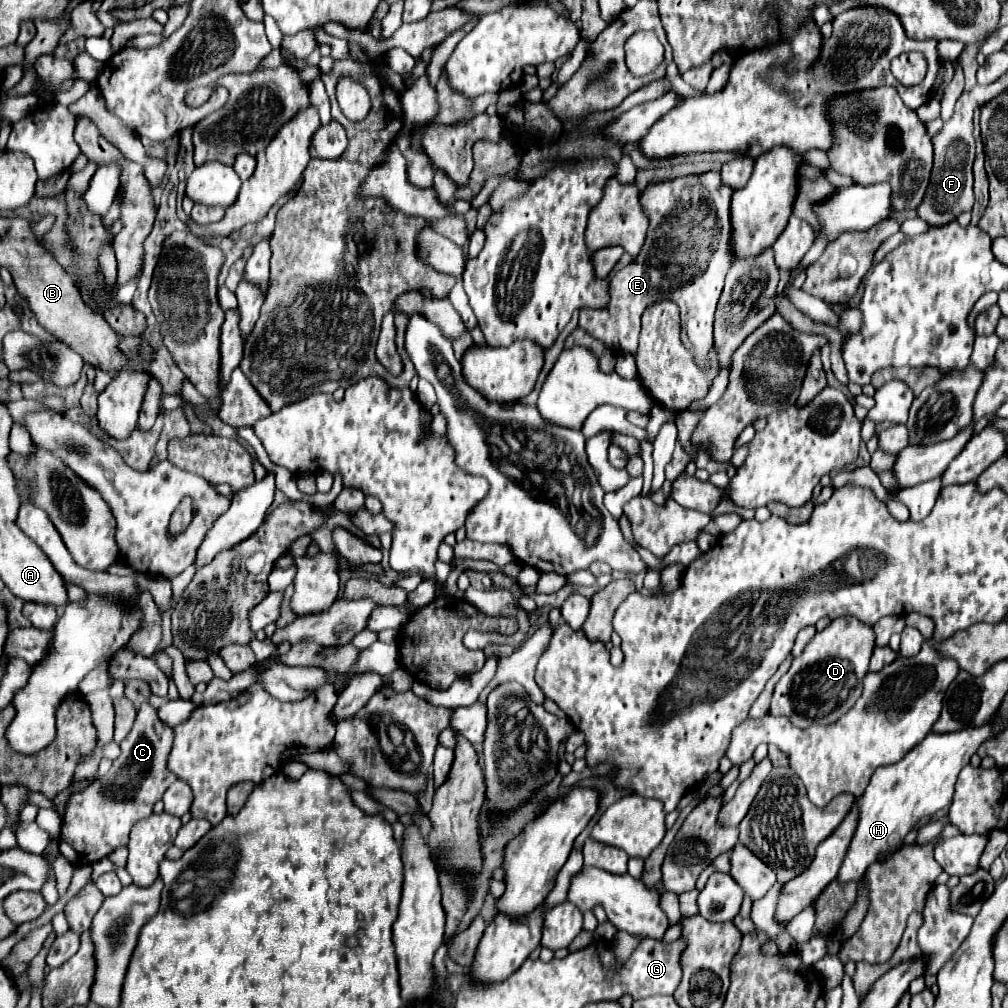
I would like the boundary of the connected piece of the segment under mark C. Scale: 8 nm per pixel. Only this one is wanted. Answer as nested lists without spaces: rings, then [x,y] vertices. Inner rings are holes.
[[[145,700],[139,708],[131,734],[121,742],[121,754],[113,762],[103,786],[87,786],[73,794],[65,804],[65,822],[61,828],[61,854],[75,866],[93,864],[113,850],[127,846],[135,822],[153,812],[153,804],[163,798],[165,790],[177,780],[167,770],[167,754],[173,744],[173,730],[159,720],[157,708]]]

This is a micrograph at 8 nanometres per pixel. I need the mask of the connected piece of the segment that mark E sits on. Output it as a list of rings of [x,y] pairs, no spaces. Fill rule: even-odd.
[[[705,172],[701,176],[687,176],[677,178],[661,184],[653,184],[645,188],[641,194],[641,206],[643,212],[649,218],[649,230],[645,244],[637,258],[633,258],[623,270],[619,270],[611,282],[609,282],[609,304],[605,308],[581,308],[579,314],[579,328],[583,328],[593,338],[601,340],[607,348],[611,348],[615,354],[633,354],[637,356],[639,346],[639,326],[641,316],[647,306],[657,302],[661,296],[659,292],[665,292],[663,296],[673,300],[681,310],[681,338],[683,344],[693,352],[697,366],[703,372],[709,372],[709,350],[713,346],[713,314],[719,300],[719,294],[723,290],[723,280],[733,264],[731,252],[729,252],[729,198],[731,188],[721,182],[719,172]]]

